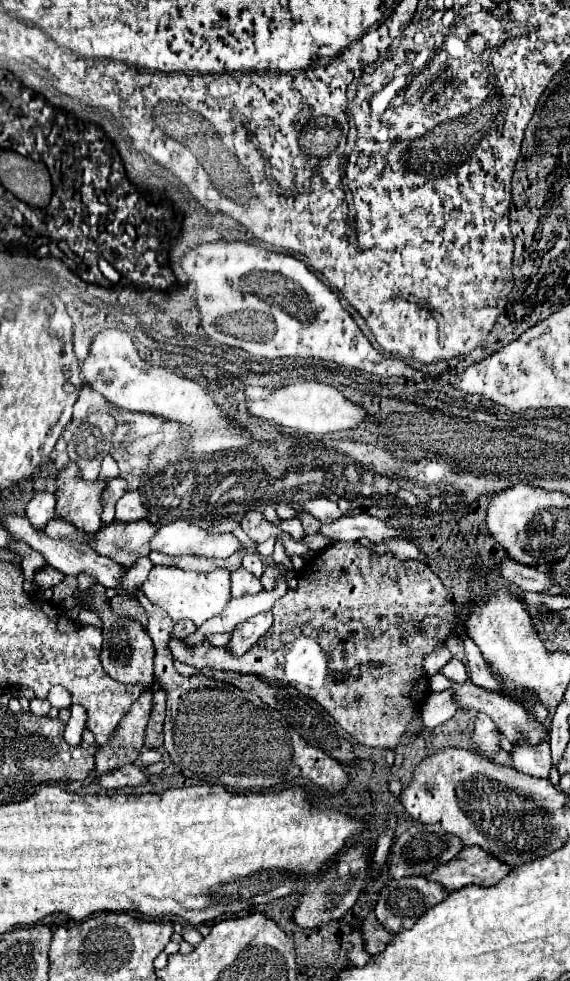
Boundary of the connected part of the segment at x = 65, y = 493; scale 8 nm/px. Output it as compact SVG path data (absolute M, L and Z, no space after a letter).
M69 462L63 470L57 472L55 476L55 498L57 498L57 516L71 522L75 528L81 528L85 532L97 532L101 528L101 504L103 504L103 494L107 490L107 482L103 478L97 480L85 480L79 466L75 462Z

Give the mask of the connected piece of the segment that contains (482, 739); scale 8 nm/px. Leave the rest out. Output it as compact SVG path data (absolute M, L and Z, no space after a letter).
M479 714L477 726L473 732L473 742L481 748L481 754L493 756L499 750L499 742L497 742L495 732L497 732L497 726L491 722L491 718L487 714Z

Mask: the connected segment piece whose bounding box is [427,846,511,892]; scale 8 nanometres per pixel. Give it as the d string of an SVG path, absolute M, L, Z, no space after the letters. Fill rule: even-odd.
M471 846L471 848L463 848L453 860L433 870L427 876L427 880L439 882L443 888L453 892L471 884L493 886L509 872L511 866L503 864L501 860L495 860L495 856L483 852L483 848Z

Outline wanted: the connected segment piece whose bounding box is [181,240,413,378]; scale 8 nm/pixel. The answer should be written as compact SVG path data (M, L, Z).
M219 240L219 242L209 242L209 244L199 244L195 248L189 248L183 256L181 256L181 268L187 272L187 276L193 280L195 284L195 306L199 308L199 318L203 322L203 330L205 334L209 334L211 338L219 340L221 344L227 344L227 346L237 346L241 350L253 350L255 356L263 356L263 358L281 358L281 356L299 356L299 358L321 358L321 360L327 360L327 362L335 362L335 364L341 364L341 366L351 366L351 368L359 368L363 372L369 372L369 374L377 374L379 376L379 370L373 370L373 366L379 366L381 368L381 376L383 376L383 368L385 368L385 376L407 376L411 378L413 376L413 368L407 366L405 362L401 360L395 360L395 358L389 358L381 352L377 352L371 342L363 336L363 332L359 330L359 326L355 324L355 320L351 318L351 314L341 306L339 298L329 290L329 286L325 286L309 268L303 260L295 258L295 256L289 256L289 254L279 254L279 252L271 252L267 248L257 248L255 244L249 244L249 242L237 242L237 240Z

